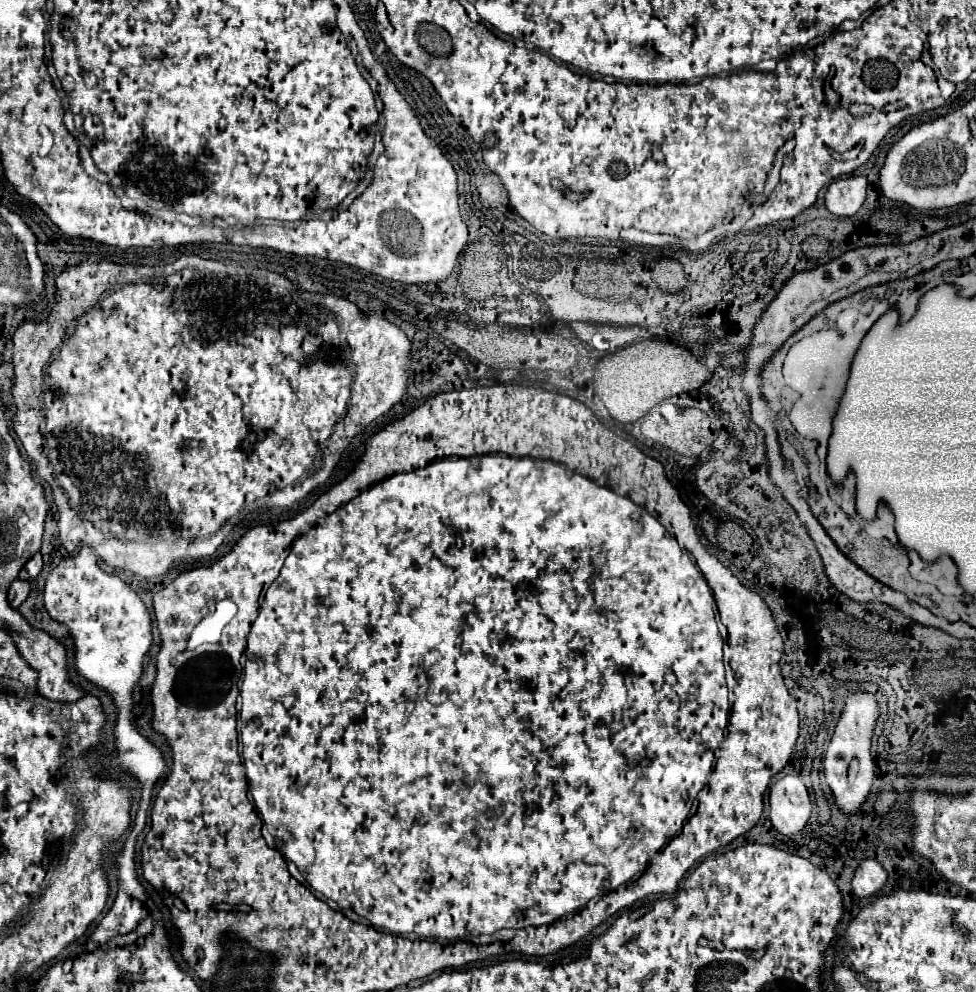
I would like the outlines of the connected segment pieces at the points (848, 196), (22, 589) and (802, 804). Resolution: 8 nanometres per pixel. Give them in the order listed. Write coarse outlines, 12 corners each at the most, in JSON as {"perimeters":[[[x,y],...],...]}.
{"perimeters":[[[865,177],[835,179],[825,207],[853,217],[867,197]],[[15,579],[9,587],[7,601],[13,609],[29,595],[29,583]],[[799,777],[769,789],[769,819],[781,835],[799,833],[813,811]]]}

